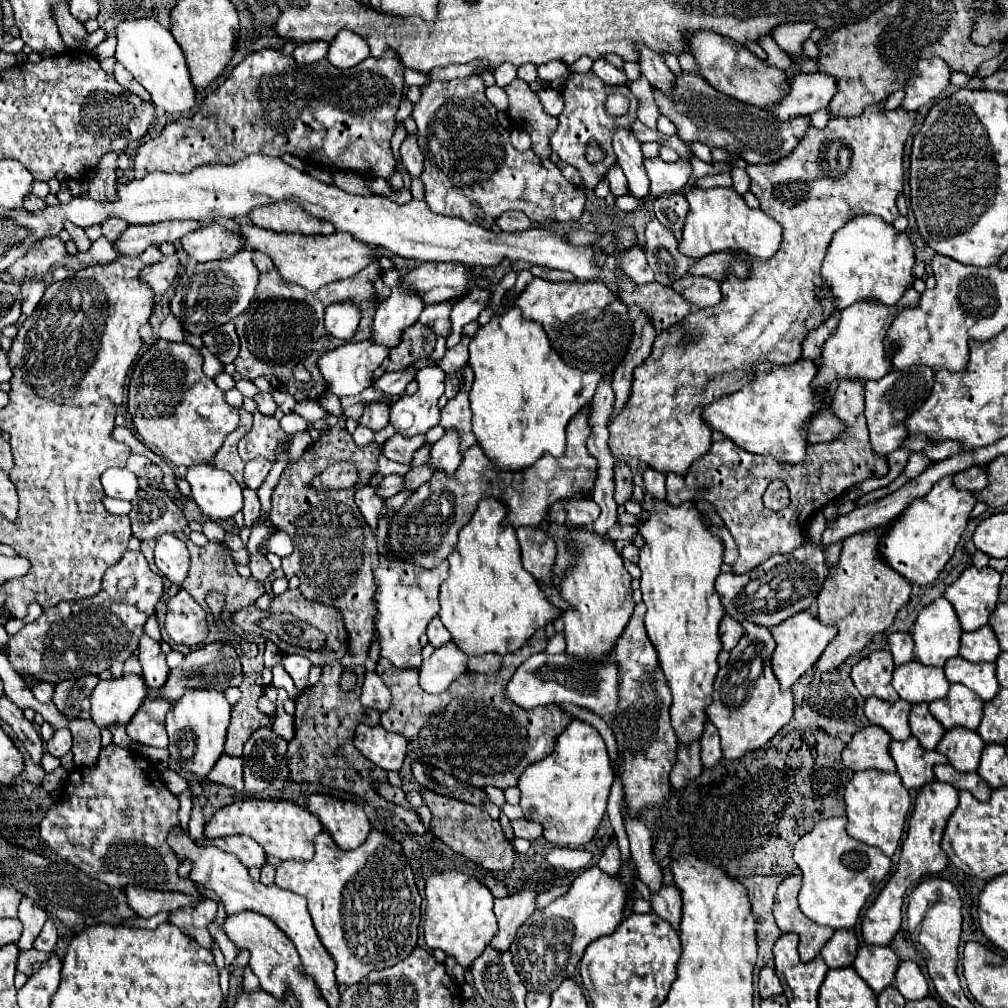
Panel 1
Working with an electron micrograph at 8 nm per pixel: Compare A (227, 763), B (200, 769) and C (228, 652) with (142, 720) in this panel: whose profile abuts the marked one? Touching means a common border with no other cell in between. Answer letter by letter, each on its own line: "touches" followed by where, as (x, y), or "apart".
A: apart
B: touches (164, 726)
C: touches (162, 698)

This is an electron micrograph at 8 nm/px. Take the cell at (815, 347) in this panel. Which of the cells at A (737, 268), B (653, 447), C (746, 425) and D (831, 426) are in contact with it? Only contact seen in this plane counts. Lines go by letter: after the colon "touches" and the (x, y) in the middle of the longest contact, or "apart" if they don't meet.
A: apart
B: touches (811, 330)
C: touches (809, 360)
D: apart

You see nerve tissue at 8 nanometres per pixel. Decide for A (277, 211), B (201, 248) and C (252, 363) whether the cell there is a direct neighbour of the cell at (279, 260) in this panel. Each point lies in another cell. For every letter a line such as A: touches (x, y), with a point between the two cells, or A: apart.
A: touches (290, 232)
B: touches (241, 239)
C: touches (321, 286)

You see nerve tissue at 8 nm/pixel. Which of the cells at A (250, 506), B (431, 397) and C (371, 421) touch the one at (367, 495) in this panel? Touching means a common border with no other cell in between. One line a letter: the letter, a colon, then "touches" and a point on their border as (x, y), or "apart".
A: apart
B: apart
C: apart

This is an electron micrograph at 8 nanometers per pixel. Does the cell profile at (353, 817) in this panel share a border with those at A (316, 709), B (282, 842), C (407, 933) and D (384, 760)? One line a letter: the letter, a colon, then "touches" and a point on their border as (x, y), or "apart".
A: touches (355, 800)
B: touches (317, 818)
C: touches (344, 849)
D: apart

